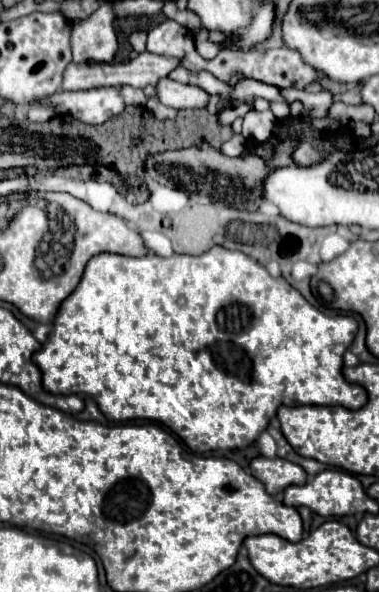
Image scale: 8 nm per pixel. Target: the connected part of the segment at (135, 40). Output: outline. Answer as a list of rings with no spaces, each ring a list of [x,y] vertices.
[[[136,31],[130,35],[129,43],[135,52],[141,53],[146,49],[146,39],[147,39],[146,32]]]

